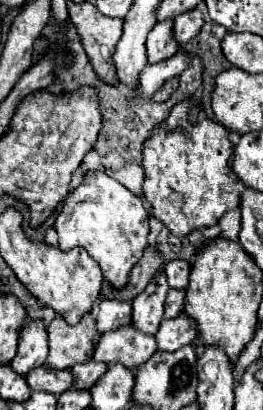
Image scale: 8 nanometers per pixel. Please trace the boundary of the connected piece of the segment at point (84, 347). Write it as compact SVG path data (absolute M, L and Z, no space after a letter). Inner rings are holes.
M87 313L79 325L65 323L63 317L55 317L49 327L49 357L47 367L51 369L69 369L77 363L85 363L93 359L95 345L99 341L97 323ZM91 321L91 325L89 325ZM83 329L83 333L79 333Z

